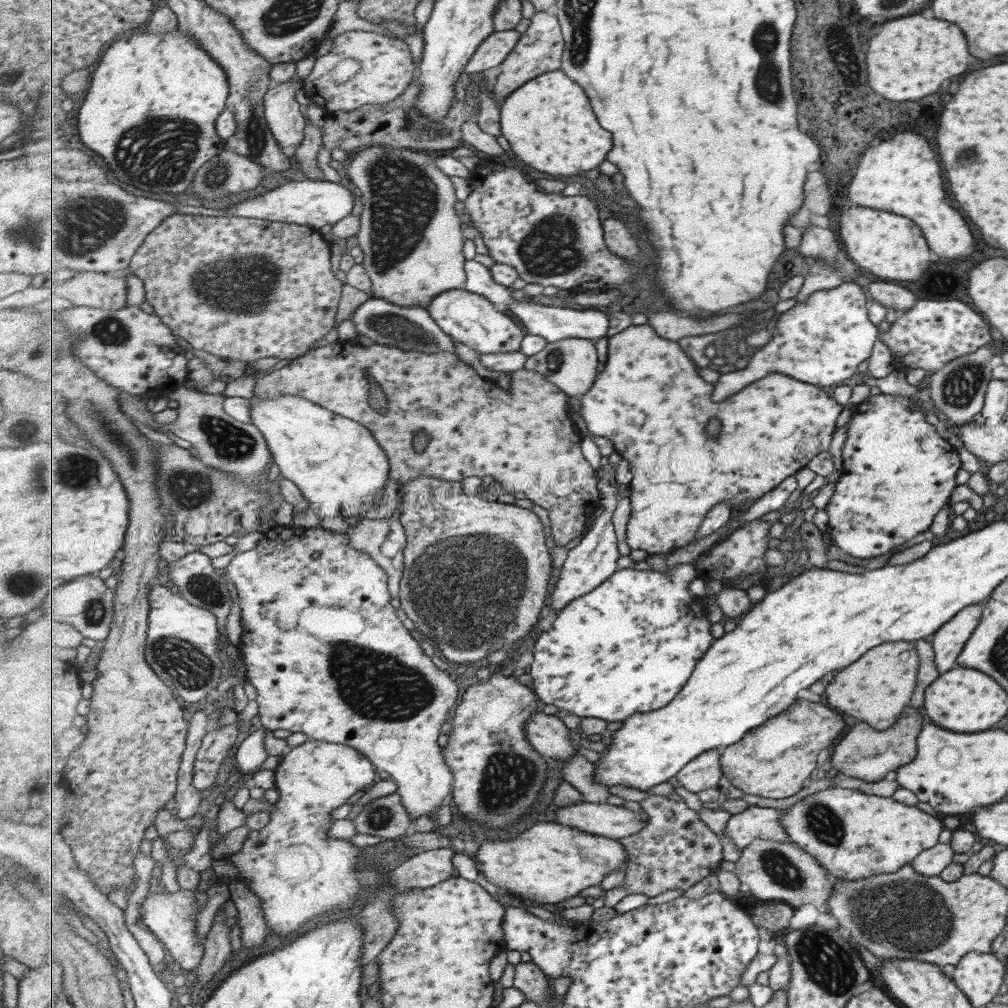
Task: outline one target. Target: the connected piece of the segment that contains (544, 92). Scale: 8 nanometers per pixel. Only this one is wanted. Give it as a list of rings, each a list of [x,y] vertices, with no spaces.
[[[563,68],[553,72],[545,72],[537,78],[521,86],[509,95],[500,107],[500,124],[502,136],[510,143],[511,151],[528,168],[536,173],[565,176],[572,180],[581,172],[597,170],[608,158],[614,147],[614,136],[609,129],[603,128],[596,115],[592,101],[585,89],[564,71]]]

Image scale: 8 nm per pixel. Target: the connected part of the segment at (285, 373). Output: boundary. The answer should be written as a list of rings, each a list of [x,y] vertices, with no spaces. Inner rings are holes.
[[[337,340],[309,351],[307,355],[278,370],[259,375],[254,382],[255,394],[261,398],[291,394],[303,396],[371,430],[373,437],[388,454],[392,472],[381,500],[371,510],[360,512],[361,517],[398,516],[403,503],[402,485],[422,474],[457,481],[469,476],[489,477],[500,482],[512,495],[524,493],[529,501],[547,510],[551,535],[559,546],[565,546],[581,536],[589,517],[602,506],[601,492],[595,477],[597,472],[581,452],[583,436],[577,432],[575,420],[569,411],[569,395],[536,370],[523,368],[512,372],[511,385],[504,391],[493,380],[479,376],[475,368],[463,363],[453,352],[444,350],[439,354],[429,354],[386,344],[363,346],[351,340]],[[419,432],[423,432],[429,440],[423,452],[417,452],[415,448],[415,438]]]

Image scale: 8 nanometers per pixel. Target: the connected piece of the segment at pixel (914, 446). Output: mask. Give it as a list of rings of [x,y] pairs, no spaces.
[[[883,393],[869,396],[864,402],[855,405],[853,420],[845,432],[846,438],[843,443],[843,451],[841,451],[842,470],[837,481],[834,483],[835,489],[833,490],[833,495],[824,509],[828,516],[826,526],[831,542],[837,548],[841,548],[843,552],[849,554],[849,556],[853,556],[853,558],[875,558],[875,556],[893,549],[898,544],[911,540],[919,532],[927,530],[937,512],[945,507],[945,505],[948,505],[949,496],[951,496],[951,492],[956,486],[955,475],[957,470],[960,469],[958,454],[951,444],[948,444],[943,438],[939,438],[937,432],[934,432],[933,425],[925,421],[925,417],[920,409],[923,409],[923,406],[913,404],[906,396]]]

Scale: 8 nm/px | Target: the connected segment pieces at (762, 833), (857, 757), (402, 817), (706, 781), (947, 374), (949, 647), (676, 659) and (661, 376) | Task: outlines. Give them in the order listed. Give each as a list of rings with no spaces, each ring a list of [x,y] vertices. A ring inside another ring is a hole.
[[[753,805],[747,811],[732,815],[726,822],[724,832],[741,852],[757,838],[793,841],[782,825],[784,811]]]
[[[905,706],[901,712],[901,718],[891,728],[887,728],[883,732],[873,732],[871,728],[867,728],[867,724],[853,726],[839,740],[839,744],[835,744],[835,748],[831,752],[831,766],[845,776],[855,776],[855,778],[861,778],[867,782],[877,782],[885,776],[887,770],[895,770],[901,764],[907,764],[909,760],[913,760],[915,750],[917,750],[915,738],[917,738],[919,730],[921,730],[921,714],[909,706]]]
[[[397,792],[364,804],[355,824],[359,834],[394,839],[409,833],[410,814]]]
[[[722,748],[699,755],[676,776],[679,784],[696,794],[705,789],[717,787],[724,775],[720,761],[721,755]]]
[[[979,347],[971,354],[958,356],[944,364],[929,377],[929,396],[933,406],[940,410],[954,424],[972,422],[973,416],[981,410],[987,383],[992,378],[991,369],[996,362],[995,355],[987,347]]]
[[[983,602],[966,606],[931,636],[934,663],[940,674],[957,666],[957,655],[978,625],[983,607]]]
[[[695,563],[692,564],[679,564],[673,568],[667,569],[667,572],[655,572],[655,570],[634,570],[623,569],[609,577],[603,584],[595,587],[589,594],[580,596],[572,600],[552,622],[552,628],[543,631],[533,646],[534,661],[531,666],[530,676],[532,677],[532,686],[534,691],[537,692],[540,702],[547,705],[553,705],[558,710],[573,713],[580,718],[602,718],[607,722],[625,722],[629,716],[645,712],[645,710],[659,710],[665,706],[672,704],[673,698],[685,688],[687,680],[691,678],[695,666],[699,664],[699,660],[705,656],[713,646],[713,634],[711,634],[711,621],[705,618],[705,614],[695,612],[695,598],[689,592],[691,582],[699,575]]]
[[[647,323],[643,325],[633,325],[608,338],[608,352],[605,368],[598,374],[596,383],[591,391],[585,396],[579,397],[582,406],[581,415],[587,423],[587,430],[590,434],[608,439],[615,445],[617,453],[622,459],[631,463],[631,471],[634,477],[630,482],[630,495],[628,496],[631,504],[631,514],[627,523],[627,537],[626,542],[633,550],[644,550],[648,555],[650,554],[669,554],[687,546],[691,540],[695,539],[707,512],[712,508],[717,507],[719,502],[729,503],[733,508],[743,507],[743,505],[753,506],[759,499],[765,497],[765,494],[777,488],[786,478],[796,476],[799,470],[809,466],[809,460],[813,456],[817,456],[819,452],[827,451],[832,440],[832,434],[835,432],[835,418],[842,407],[837,404],[833,398],[829,397],[823,392],[821,387],[814,384],[808,384],[795,380],[792,376],[787,376],[783,372],[774,372],[764,379],[751,383],[737,394],[731,395],[726,401],[717,403],[712,399],[715,392],[715,385],[707,382],[705,378],[701,378],[699,368],[689,359],[687,352],[679,346],[679,342],[674,340],[667,340],[657,335],[651,325]],[[717,418],[721,424],[721,434],[719,438],[709,438],[707,436],[707,424]]]

